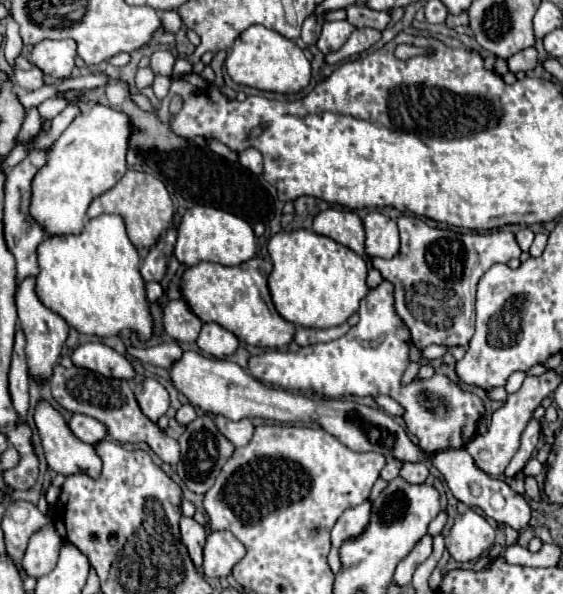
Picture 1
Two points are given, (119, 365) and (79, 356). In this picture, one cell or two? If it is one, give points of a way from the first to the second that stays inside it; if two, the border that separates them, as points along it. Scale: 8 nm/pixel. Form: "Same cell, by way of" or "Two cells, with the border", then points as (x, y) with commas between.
Same cell, by way of (121, 363), (87, 349)

